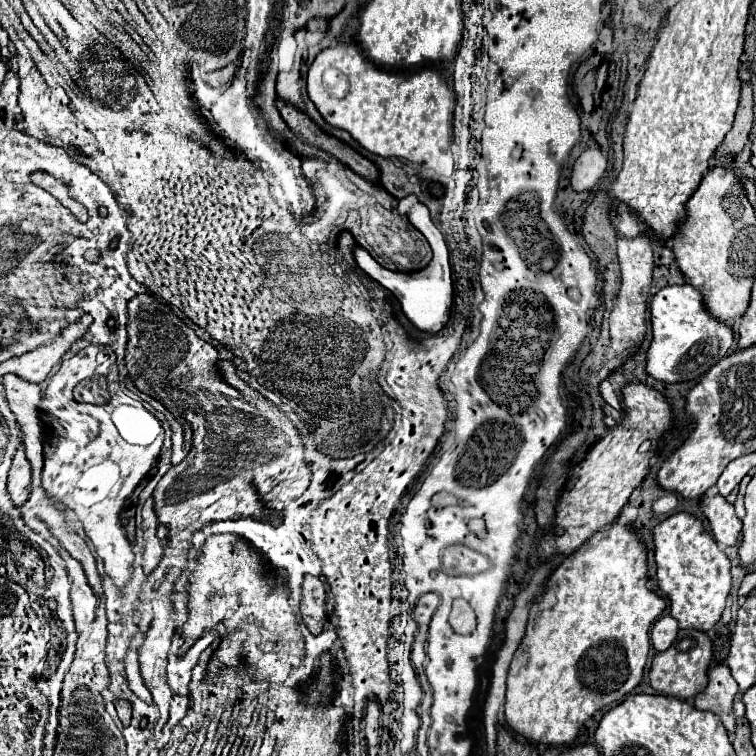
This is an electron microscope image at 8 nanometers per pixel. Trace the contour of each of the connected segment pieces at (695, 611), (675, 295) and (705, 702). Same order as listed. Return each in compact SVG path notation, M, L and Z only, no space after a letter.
M674 513L654 529L658 587L670 599L670 615L678 621L680 629L712 629L724 611L730 593L730 559L718 547L714 537L704 531L700 519L690 513Z
M672 285L672 287L664 287L660 289L650 303L650 313L652 313L652 331L654 331L654 339L652 345L648 349L648 373L664 383L680 383L680 381L700 381L710 367L714 367L720 359L724 359L734 343L734 331L730 329L730 325L726 321L720 321L718 317L714 317L706 305L704 305L704 297L702 293L692 287L692 285Z
M716 665L708 671L708 685L702 693L696 695L696 709L712 711L720 717L724 727L730 735L734 735L736 729L736 717L734 717L734 695L738 693L736 681L732 681L732 675L728 673L728 665Z

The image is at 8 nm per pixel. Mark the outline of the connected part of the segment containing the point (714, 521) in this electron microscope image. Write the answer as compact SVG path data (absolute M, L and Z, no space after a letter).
M720 495L704 497L702 513L710 521L712 533L714 533L714 537L720 545L732 547L732 545L738 543L738 537L740 537L740 531L742 531L742 521L736 517L734 505L730 505Z

